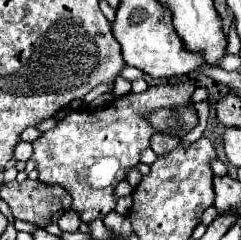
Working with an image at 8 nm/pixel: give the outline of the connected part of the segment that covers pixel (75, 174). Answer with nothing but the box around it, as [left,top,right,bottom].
[32,83,194,223]

